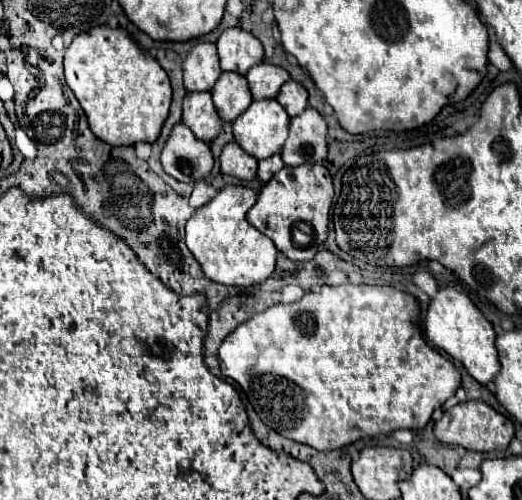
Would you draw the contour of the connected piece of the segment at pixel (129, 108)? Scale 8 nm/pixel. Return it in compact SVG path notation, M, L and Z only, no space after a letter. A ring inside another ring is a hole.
M93 26L85 32L79 32L73 38L71 46L65 50L65 80L83 108L91 132L99 136L103 142L111 146L127 146L139 140L153 142L159 136L161 124L165 122L171 104L169 76L159 66L159 62L145 48L141 48L139 42L131 38L131 34L125 28Z

